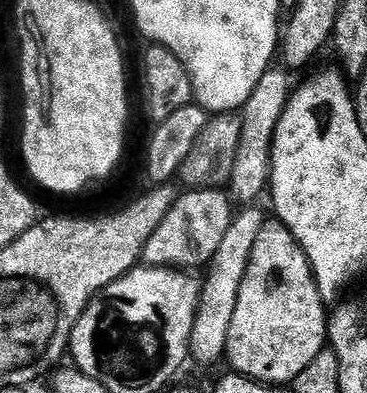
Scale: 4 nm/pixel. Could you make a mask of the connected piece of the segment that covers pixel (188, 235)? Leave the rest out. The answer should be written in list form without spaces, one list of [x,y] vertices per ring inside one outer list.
[[[190,188],[183,193],[172,208],[172,212],[168,212],[168,216],[164,216],[164,224],[160,224],[160,228],[156,228],[156,232],[152,232],[152,240],[148,240],[146,245],[145,261],[151,266],[172,266],[175,268],[187,268],[186,266],[202,266],[211,261],[214,253],[220,248],[220,240],[224,240],[224,232],[228,232],[228,228],[232,225],[236,217],[236,209],[230,203],[231,195],[225,194],[222,188],[214,188],[218,190],[206,190],[210,188]]]

